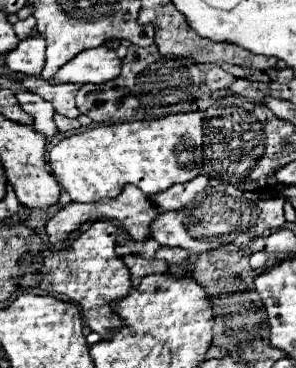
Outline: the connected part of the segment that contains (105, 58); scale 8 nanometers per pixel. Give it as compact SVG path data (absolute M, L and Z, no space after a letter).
M101 45L95 49L81 51L75 59L67 61L51 81L61 83L107 83L119 75L121 59L113 49Z

